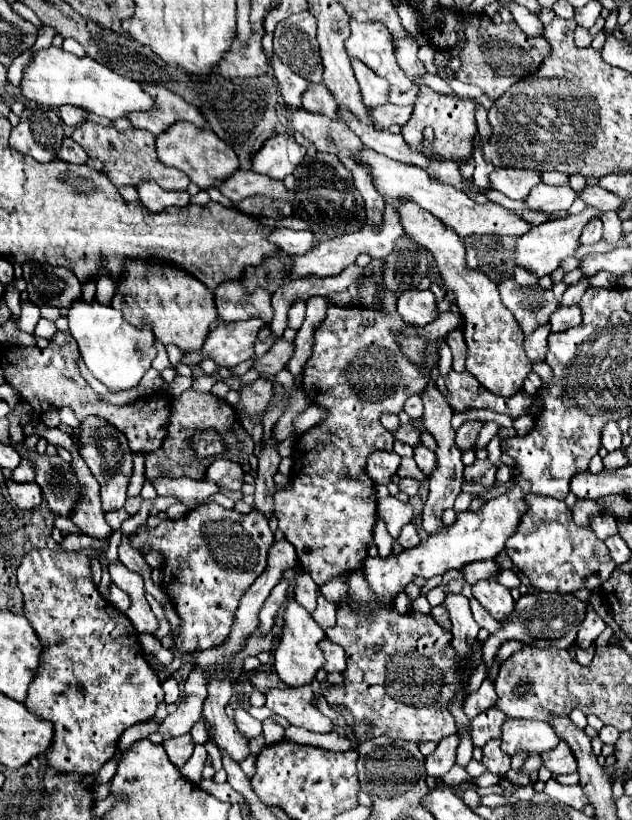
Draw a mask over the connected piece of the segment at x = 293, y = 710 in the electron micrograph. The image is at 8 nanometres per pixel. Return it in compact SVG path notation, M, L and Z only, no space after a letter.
M311 687L271 689L267 691L267 707L285 717L291 725L315 733L331 733L331 721L311 705Z

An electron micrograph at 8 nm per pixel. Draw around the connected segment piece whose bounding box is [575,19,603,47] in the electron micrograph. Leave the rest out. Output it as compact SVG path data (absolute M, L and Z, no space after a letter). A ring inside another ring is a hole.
M599 19L597 25L591 27L591 29L577 27L577 31L575 31L575 45L577 45L577 47L589 47L591 41L593 41L593 37L595 37L601 29L603 29L603 19Z

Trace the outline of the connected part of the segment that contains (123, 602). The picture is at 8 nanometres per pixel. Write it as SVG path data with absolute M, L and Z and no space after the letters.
M111 583L111 587L109 587L109 591L111 591L111 595L109 595L111 605L113 605L115 609L119 609L119 611L125 613L125 609L131 607L131 597L127 597L127 595L125 595L121 589L117 589L117 585L113 585L113 583Z

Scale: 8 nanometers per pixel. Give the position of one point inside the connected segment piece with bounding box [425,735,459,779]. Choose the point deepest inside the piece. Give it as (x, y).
(438, 764)

